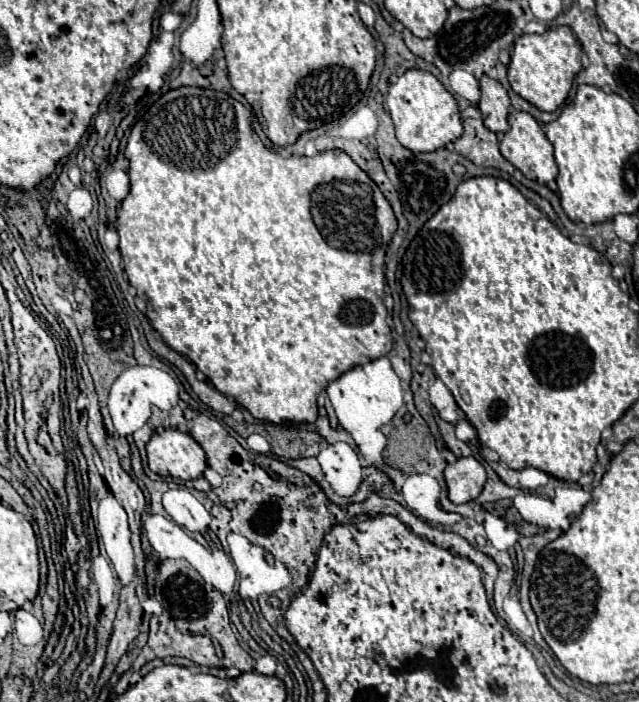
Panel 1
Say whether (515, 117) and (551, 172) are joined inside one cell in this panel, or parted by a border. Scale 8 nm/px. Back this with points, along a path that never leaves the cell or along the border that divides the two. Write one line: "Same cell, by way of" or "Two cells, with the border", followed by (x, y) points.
Same cell, by way of (518, 137), (536, 155), (544, 169)

